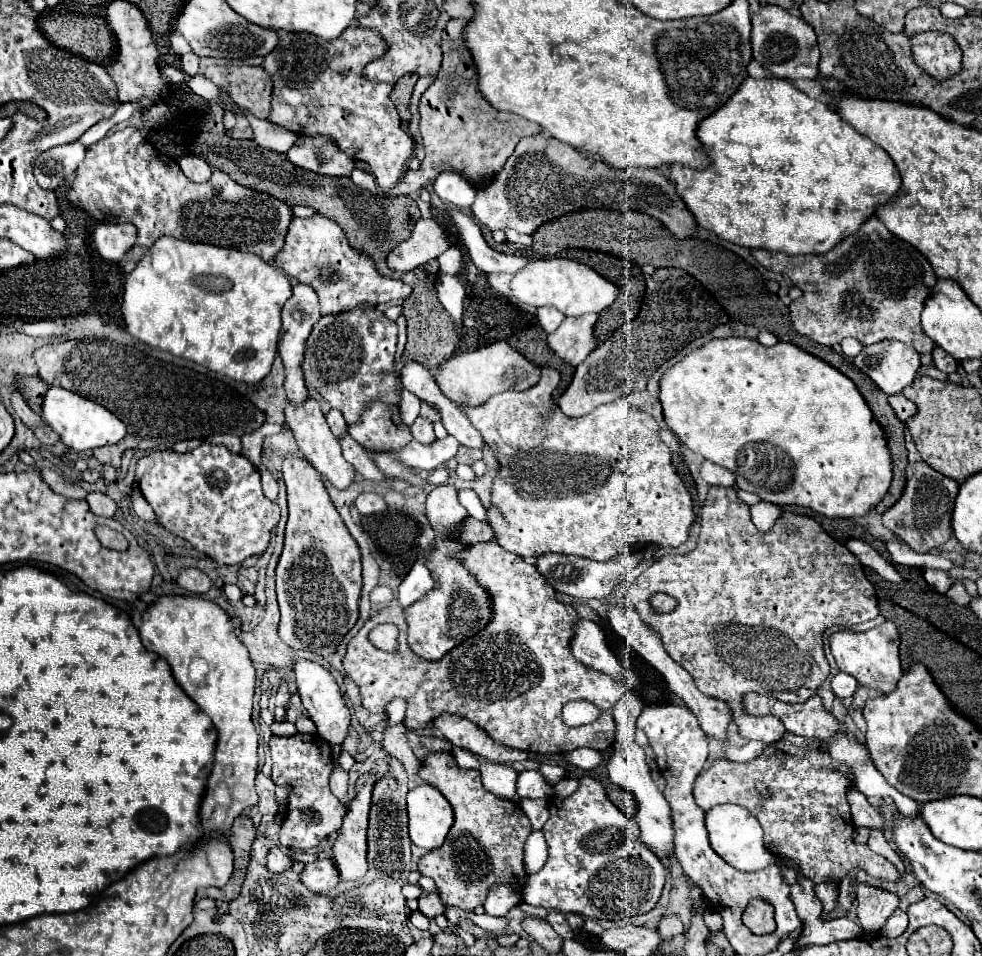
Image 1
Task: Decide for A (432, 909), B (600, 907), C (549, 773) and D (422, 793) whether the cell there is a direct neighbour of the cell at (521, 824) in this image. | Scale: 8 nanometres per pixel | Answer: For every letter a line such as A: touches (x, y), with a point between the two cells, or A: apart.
A: touches (440, 899)
B: touches (524, 882)
C: apart
D: touches (452, 813)

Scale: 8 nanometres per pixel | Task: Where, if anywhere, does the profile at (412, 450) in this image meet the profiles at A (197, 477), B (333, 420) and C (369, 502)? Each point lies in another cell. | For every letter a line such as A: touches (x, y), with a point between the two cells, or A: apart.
A: apart
B: apart
C: apart

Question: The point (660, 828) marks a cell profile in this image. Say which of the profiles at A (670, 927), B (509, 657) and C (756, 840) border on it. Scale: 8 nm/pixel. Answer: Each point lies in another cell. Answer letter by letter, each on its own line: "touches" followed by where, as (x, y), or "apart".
A: apart
B: touches (613, 712)
C: apart

